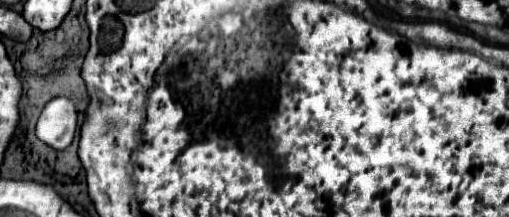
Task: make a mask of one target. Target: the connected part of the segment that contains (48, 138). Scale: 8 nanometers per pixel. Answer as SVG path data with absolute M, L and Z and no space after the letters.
M56 97L42 109L36 125L36 137L48 147L62 151L70 145L76 131L76 107L66 97Z

